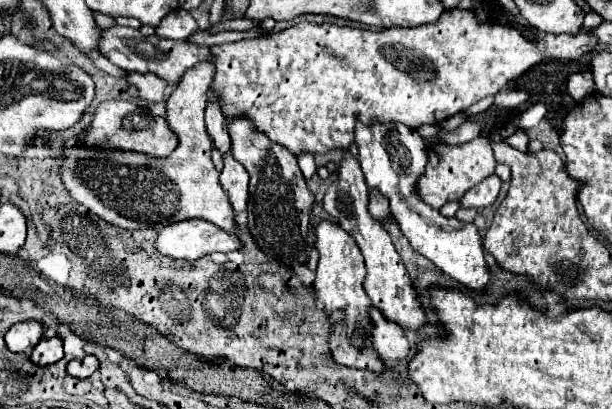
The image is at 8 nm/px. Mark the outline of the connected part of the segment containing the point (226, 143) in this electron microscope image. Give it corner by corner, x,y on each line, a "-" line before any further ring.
212,99
206,105
206,129
214,141
214,147
220,153
230,151
230,137
228,137
228,129
226,129
226,119
220,111
220,105

